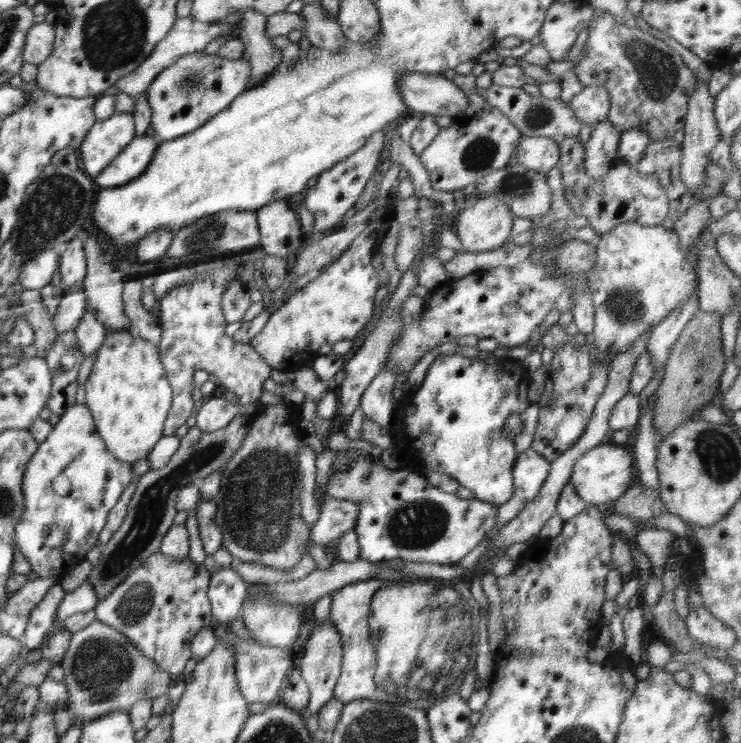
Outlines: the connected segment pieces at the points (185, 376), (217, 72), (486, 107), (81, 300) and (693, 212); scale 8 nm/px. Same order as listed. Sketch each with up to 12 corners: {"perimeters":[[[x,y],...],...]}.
{"perimeters":[[[240,254],[159,303],[160,361],[173,390],[164,436],[194,416],[194,372],[259,404],[271,368],[224,338],[222,300]],[[196,51],[146,92],[158,147],[222,112],[251,64]],[[476,91],[419,154],[435,191],[467,191],[523,134]],[[83,284],[61,298],[56,333],[72,333],[87,312]],[[710,200],[686,209],[674,223],[680,247],[688,253],[704,224],[712,220]]]}

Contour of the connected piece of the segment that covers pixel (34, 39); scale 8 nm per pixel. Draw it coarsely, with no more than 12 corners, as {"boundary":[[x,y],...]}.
{"boundary":[[36,23],[26,35],[23,63],[43,63],[54,50],[56,24]]}

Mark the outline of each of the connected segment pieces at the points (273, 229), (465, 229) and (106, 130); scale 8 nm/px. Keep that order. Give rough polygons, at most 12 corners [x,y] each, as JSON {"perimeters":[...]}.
{"perimeters":[[[286,200],[256,210],[259,248],[293,258],[304,242]],[[502,198],[460,211],[456,235],[468,253],[498,248],[514,214]],[[132,113],[97,120],[77,147],[94,178],[134,137]]]}

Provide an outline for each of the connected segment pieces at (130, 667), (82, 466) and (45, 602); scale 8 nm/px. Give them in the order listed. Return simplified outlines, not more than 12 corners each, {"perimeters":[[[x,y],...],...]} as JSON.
{"perimeters":[[[115,628],[72,635],[61,664],[84,722],[176,679]],[[85,405],[22,478],[15,549],[63,578],[99,546],[132,464]],[[52,586],[28,617],[24,648],[40,648],[65,597]]]}

